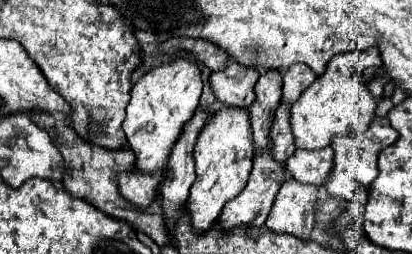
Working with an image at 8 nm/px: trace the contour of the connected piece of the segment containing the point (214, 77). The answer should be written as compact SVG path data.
M232 61L224 71L210 75L210 85L218 101L232 107L250 107L254 103L254 85L260 73Z

